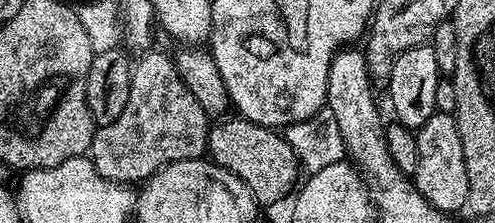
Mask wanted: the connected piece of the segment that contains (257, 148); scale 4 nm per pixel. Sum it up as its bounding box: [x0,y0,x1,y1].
[207,116,299,204]

